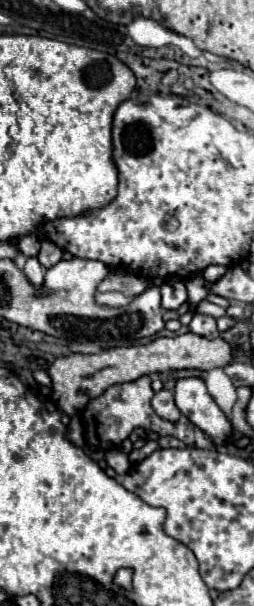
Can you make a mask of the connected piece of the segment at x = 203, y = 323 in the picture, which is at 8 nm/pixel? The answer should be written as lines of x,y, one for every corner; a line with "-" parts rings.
196,314
188,328
190,328
190,332
194,332
198,336
210,336
216,332
216,320
206,314

